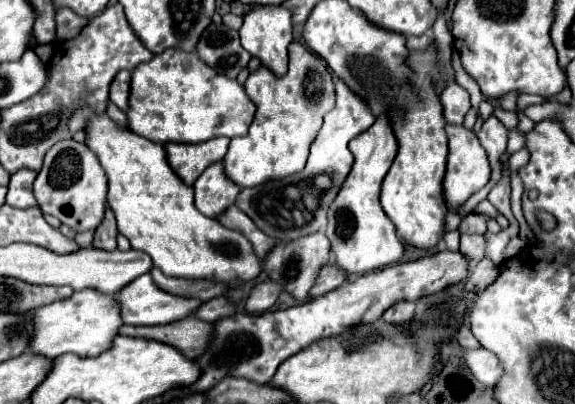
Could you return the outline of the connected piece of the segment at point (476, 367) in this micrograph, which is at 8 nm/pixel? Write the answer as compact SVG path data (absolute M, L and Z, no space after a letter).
M474 349L474 351L466 351L464 353L464 359L466 359L466 365L470 367L472 375L488 385L488 387L496 387L500 377L504 375L504 369L498 361L498 357L494 353L490 353L488 349Z

